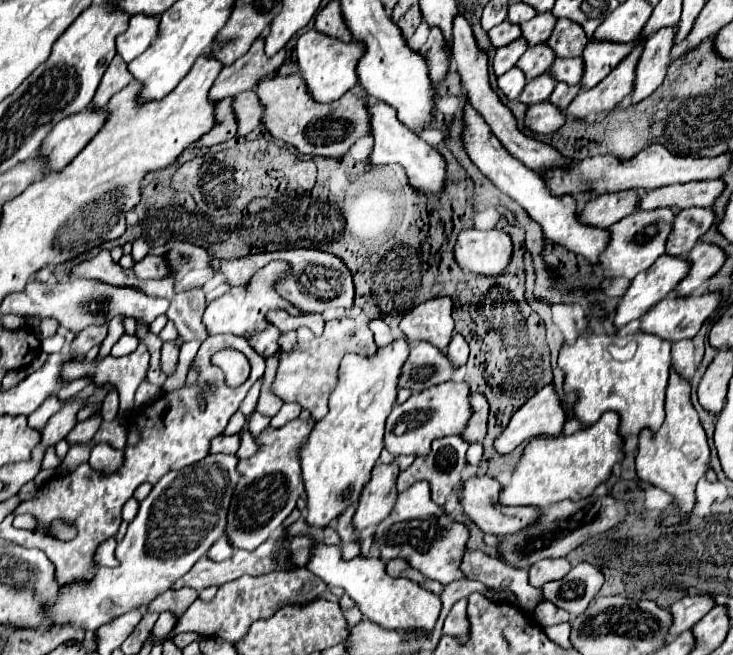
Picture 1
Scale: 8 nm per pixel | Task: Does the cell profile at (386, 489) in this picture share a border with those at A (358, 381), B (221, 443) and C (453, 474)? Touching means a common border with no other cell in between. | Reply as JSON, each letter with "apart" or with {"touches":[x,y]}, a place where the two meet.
{"A":{"touches":[365,484]},"B":"apart","C":{"touches":[395,481]}}

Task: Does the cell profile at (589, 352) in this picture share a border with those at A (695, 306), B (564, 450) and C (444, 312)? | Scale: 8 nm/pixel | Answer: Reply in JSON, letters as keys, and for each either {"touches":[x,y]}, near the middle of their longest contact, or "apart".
{"A":{"touches":[655,335]},"B":{"touches":[601,416]},"C":"apart"}

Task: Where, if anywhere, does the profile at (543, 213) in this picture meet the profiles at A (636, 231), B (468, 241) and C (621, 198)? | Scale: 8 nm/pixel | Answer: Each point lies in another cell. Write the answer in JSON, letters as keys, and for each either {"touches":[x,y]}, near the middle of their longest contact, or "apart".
{"A":{"touches":[605,246]},"B":"apart","C":{"touches":[585,224]}}

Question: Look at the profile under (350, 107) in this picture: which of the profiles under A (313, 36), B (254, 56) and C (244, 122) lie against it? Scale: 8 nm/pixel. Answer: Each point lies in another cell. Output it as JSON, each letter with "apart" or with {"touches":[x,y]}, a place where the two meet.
{"A":{"touches":[319,102]},"B":{"touches":[261,78]},"C":{"touches":[260,104]}}

